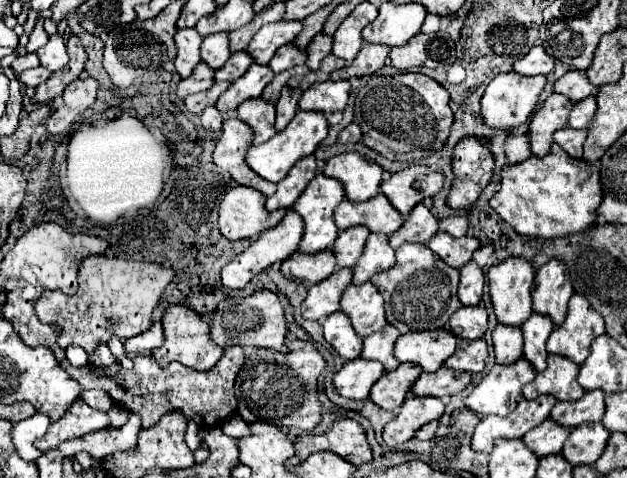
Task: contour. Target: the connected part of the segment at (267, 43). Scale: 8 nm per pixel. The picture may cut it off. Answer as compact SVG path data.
M276 21L270 25L260 27L260 31L254 35L252 43L246 47L246 51L254 57L256 63L270 63L274 53L296 39L296 35L302 31L304 23L302 21Z

